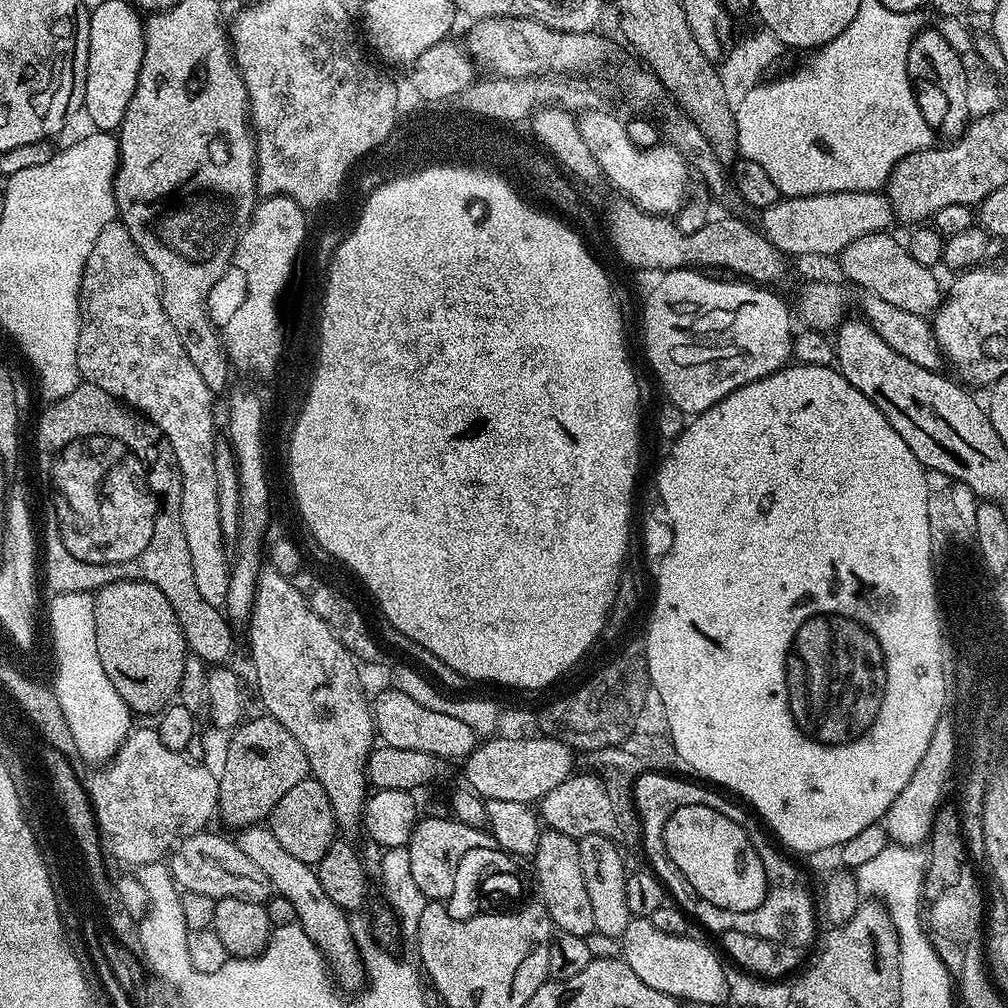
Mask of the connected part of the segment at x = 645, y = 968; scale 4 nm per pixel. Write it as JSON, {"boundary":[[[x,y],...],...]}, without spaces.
{"boundary":[[[634,918],[626,926],[622,937],[625,964],[662,994],[675,996],[681,1002],[689,1000],[692,1004],[720,1004],[729,999],[727,982],[724,977],[725,965],[700,940],[691,940],[691,935],[675,936],[662,934],[651,919]]]}

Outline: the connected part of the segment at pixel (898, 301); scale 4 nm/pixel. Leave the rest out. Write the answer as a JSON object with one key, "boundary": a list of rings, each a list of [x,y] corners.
{"boundary":[[[876,233],[864,235],[856,239],[850,246],[839,253],[840,268],[843,274],[858,284],[860,289],[880,296],[883,300],[916,313],[928,316],[935,313],[943,301],[943,291],[932,268],[916,262],[907,247],[892,237],[891,233]]]}

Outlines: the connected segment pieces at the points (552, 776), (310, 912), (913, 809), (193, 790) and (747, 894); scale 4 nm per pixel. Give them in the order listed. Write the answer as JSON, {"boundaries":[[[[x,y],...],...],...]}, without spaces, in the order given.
{"boundaries":[[[[539,734],[526,741],[510,741],[497,735],[477,743],[476,749],[463,761],[462,767],[468,779],[467,787],[477,796],[484,797],[485,801],[532,804],[573,775],[572,756],[573,749],[551,736]]],[[[253,824],[250,828],[237,831],[234,839],[238,850],[242,850],[242,854],[246,854],[246,858],[255,862],[270,878],[273,889],[279,895],[281,892],[292,903],[292,908],[296,911],[295,919],[316,944],[316,949],[324,957],[327,971],[334,977],[335,983],[363,985],[366,980],[364,962],[360,959],[360,949],[356,947],[354,927],[348,921],[351,920],[349,913],[326,896],[326,890],[322,890],[313,865],[298,862],[298,858],[286,854],[286,850],[278,846],[278,838],[274,838],[272,829],[264,824]]],[[[945,714],[940,717],[938,726],[934,726],[934,734],[930,734],[930,746],[926,746],[926,754],[922,754],[922,762],[918,762],[918,770],[910,774],[910,782],[902,786],[902,794],[894,798],[884,815],[882,823],[888,830],[888,839],[892,844],[918,846],[927,841],[932,831],[932,820],[941,807],[944,787],[956,764],[956,724],[950,716]]],[[[133,727],[120,749],[114,753],[92,777],[87,777],[88,797],[96,812],[96,824],[100,827],[100,842],[103,851],[112,855],[113,861],[121,865],[161,863],[172,849],[196,832],[203,832],[218,812],[220,782],[215,771],[211,772],[203,763],[195,763],[188,757],[162,743],[155,727]]],[[[684,806],[669,816],[663,828],[667,856],[703,899],[734,912],[754,910],[766,898],[768,883],[762,858],[756,852],[747,827],[730,822],[726,814],[710,806]]]]}

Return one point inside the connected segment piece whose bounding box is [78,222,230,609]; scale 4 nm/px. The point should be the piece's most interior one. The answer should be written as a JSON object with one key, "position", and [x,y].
{"position":[126,345]}

